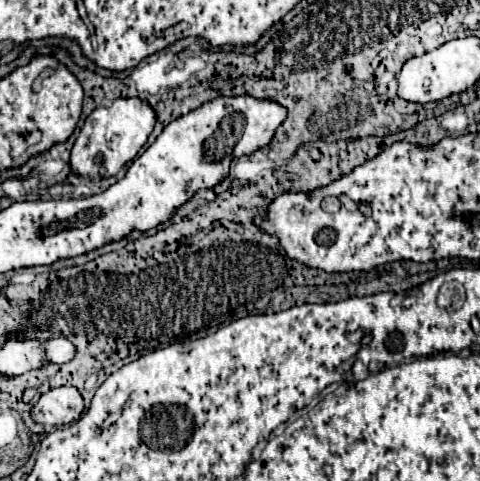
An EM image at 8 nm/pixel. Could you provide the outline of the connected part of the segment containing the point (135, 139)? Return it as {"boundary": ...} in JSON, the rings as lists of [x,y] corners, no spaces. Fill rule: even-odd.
{"boundary":[[[118,97],[110,105],[96,107],[84,121],[84,127],[72,147],[70,165],[72,171],[84,177],[94,177],[96,173],[116,175],[126,161],[132,161],[142,145],[148,141],[156,123],[156,111],[150,103],[138,97]]]}

